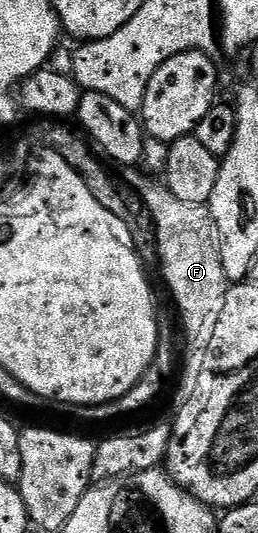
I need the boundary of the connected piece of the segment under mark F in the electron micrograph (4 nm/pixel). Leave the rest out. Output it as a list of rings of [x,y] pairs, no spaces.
[[[132,170],[127,187],[140,191],[139,199],[150,210],[156,223],[156,251],[159,267],[164,267],[164,280],[180,307],[180,320],[188,332],[207,333],[218,322],[226,302],[230,283],[223,270],[218,226],[207,204],[182,202],[163,183],[151,175]]]

